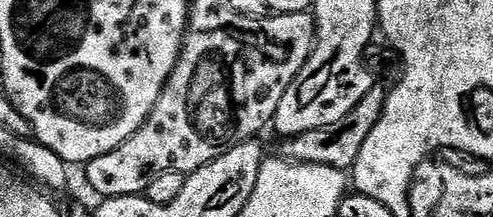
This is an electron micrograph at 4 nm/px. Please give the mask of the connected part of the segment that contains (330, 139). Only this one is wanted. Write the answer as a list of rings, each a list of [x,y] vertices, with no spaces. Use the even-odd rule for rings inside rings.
[[[381,84],[373,85],[371,92],[367,92],[367,96],[363,96],[363,100],[359,100],[359,104],[355,104],[355,108],[351,108],[351,112],[347,112],[347,116],[343,116],[339,124],[331,124],[327,128],[284,139],[280,143],[280,157],[287,162],[310,162],[336,170],[352,171],[354,164],[359,160],[359,152],[363,152],[363,143],[366,142],[367,136],[371,136],[375,124],[383,116],[386,97],[386,87],[381,87]]]

